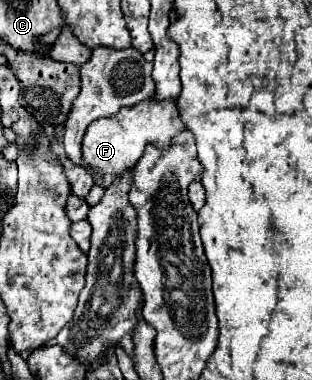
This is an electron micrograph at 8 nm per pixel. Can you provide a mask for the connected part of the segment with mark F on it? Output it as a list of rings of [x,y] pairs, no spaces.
[[[144,99],[136,107],[122,107],[118,115],[94,121],[82,139],[82,161],[88,165],[88,173],[102,187],[108,187],[118,173],[134,167],[142,157],[147,144],[168,147],[172,135],[184,129],[184,121],[176,111],[176,101],[158,103],[156,99]]]

